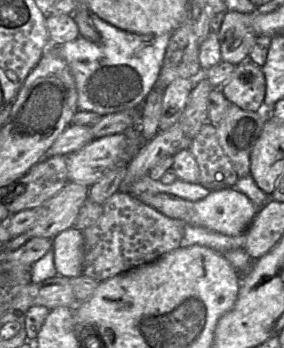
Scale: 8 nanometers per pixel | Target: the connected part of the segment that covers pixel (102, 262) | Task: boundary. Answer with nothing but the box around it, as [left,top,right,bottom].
[82,192,185,282]

